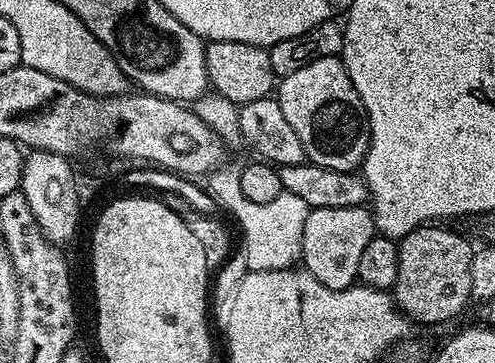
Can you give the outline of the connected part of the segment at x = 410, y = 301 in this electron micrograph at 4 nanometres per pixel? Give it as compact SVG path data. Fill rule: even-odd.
M426 223L397 241L399 275L395 275L391 296L413 323L441 325L471 301L474 246L469 246L463 234L441 227L437 223Z

